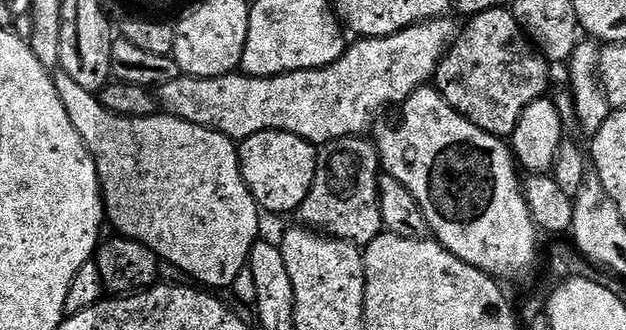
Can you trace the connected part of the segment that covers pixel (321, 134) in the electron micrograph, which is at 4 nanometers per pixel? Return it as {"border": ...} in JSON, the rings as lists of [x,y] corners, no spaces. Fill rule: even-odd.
{"border":[[[448,16],[431,18],[429,22],[419,22],[390,36],[360,38],[353,46],[351,43],[334,64],[313,70],[275,74],[269,78],[252,78],[243,72],[217,78],[181,75],[157,87],[157,103],[169,117],[216,130],[233,140],[243,140],[267,130],[281,130],[317,147],[325,146],[339,138],[371,131],[391,106],[399,107],[411,94],[427,87],[435,79],[444,53],[456,40],[458,26],[451,21]]]}

